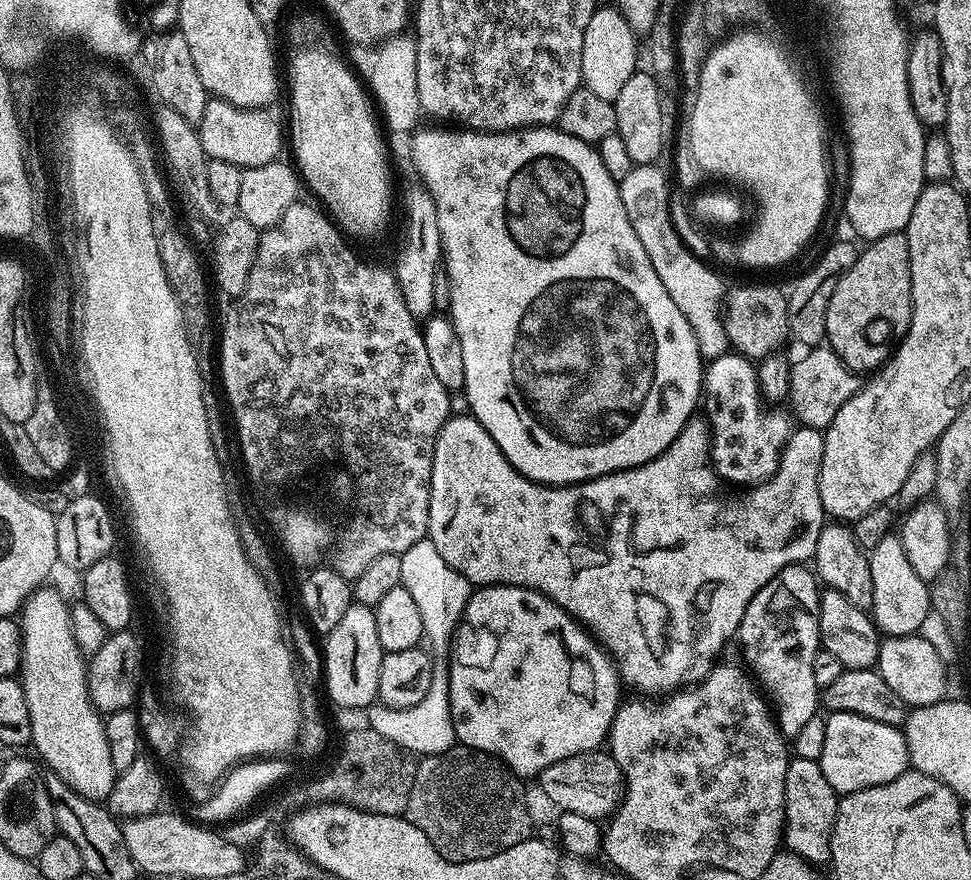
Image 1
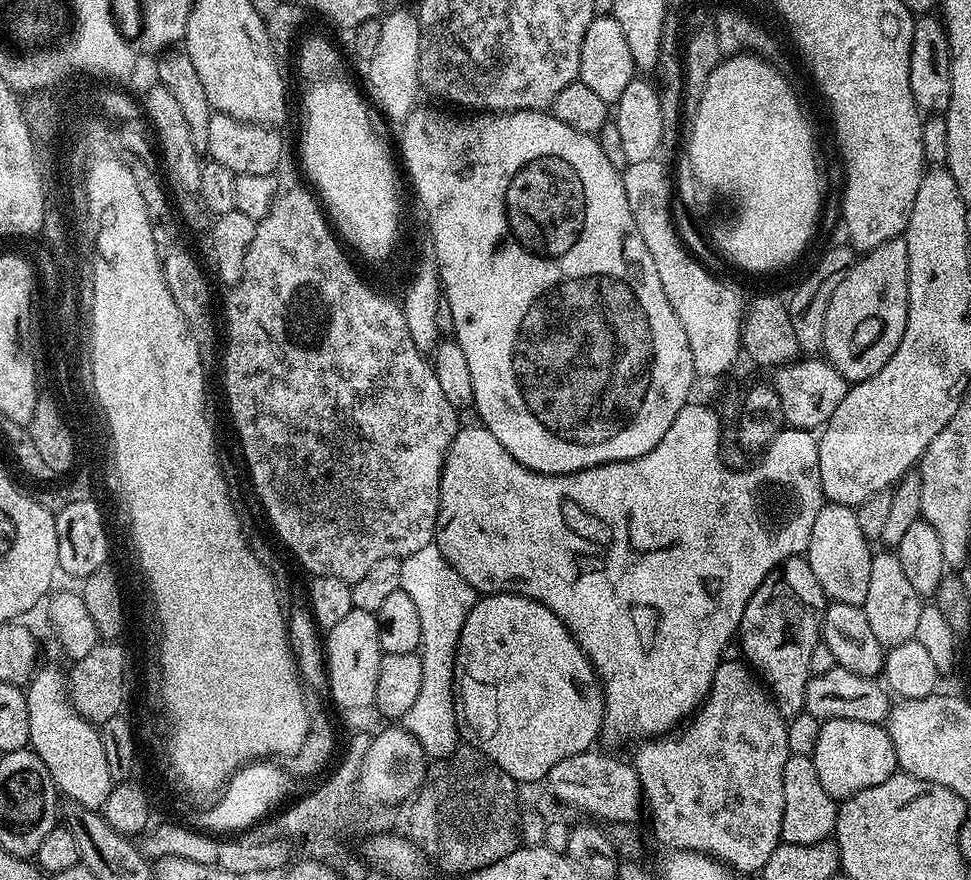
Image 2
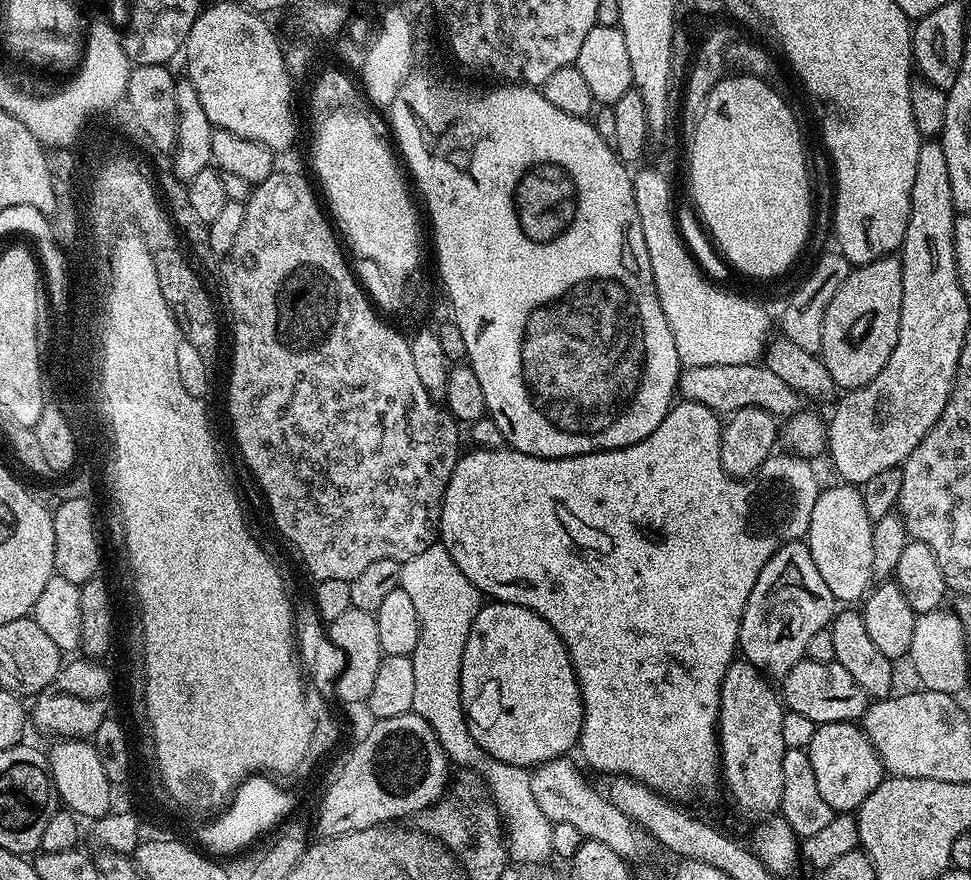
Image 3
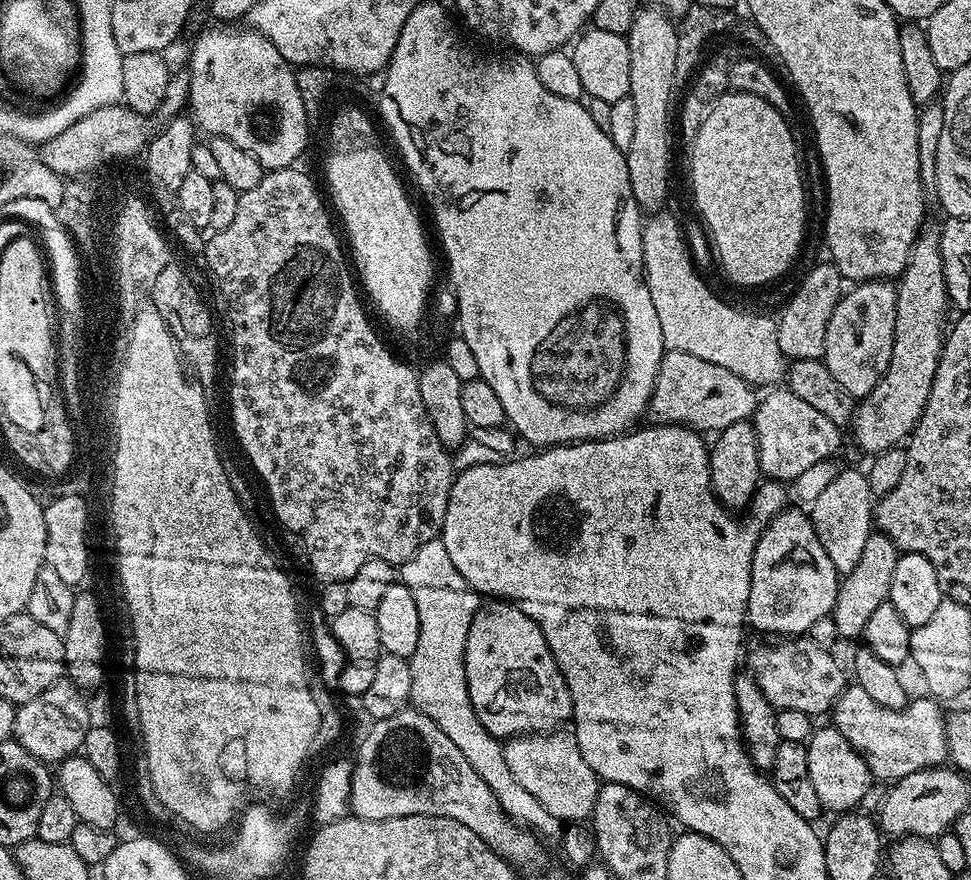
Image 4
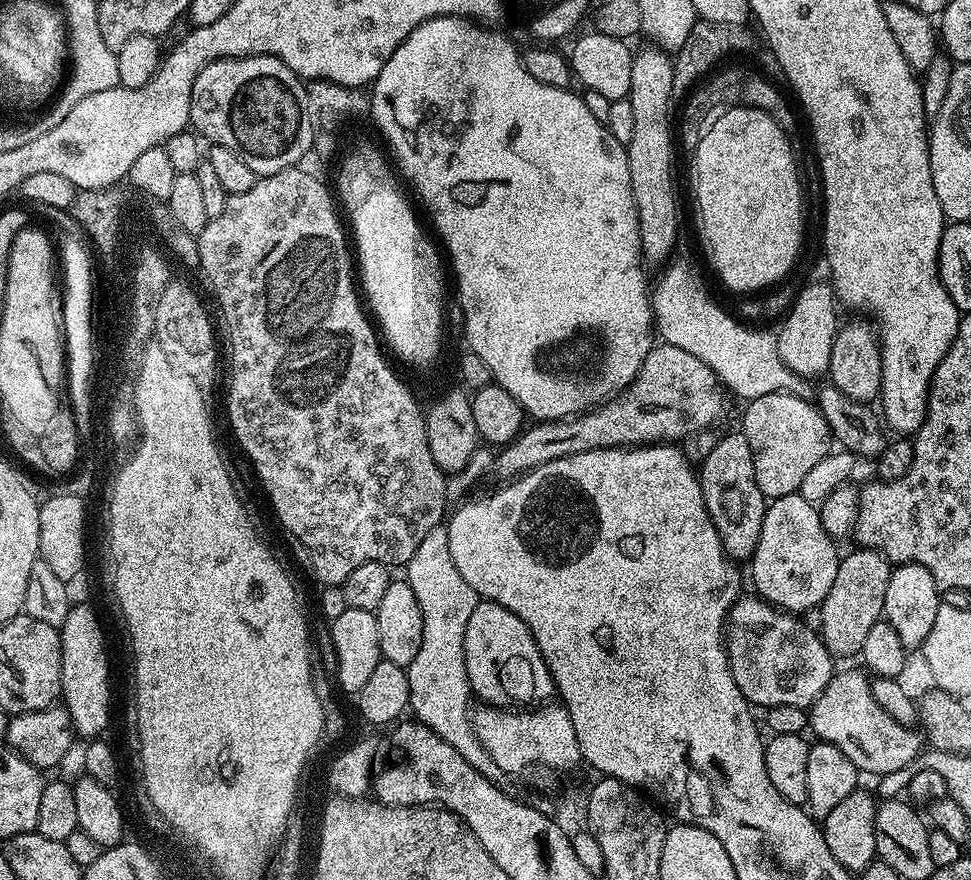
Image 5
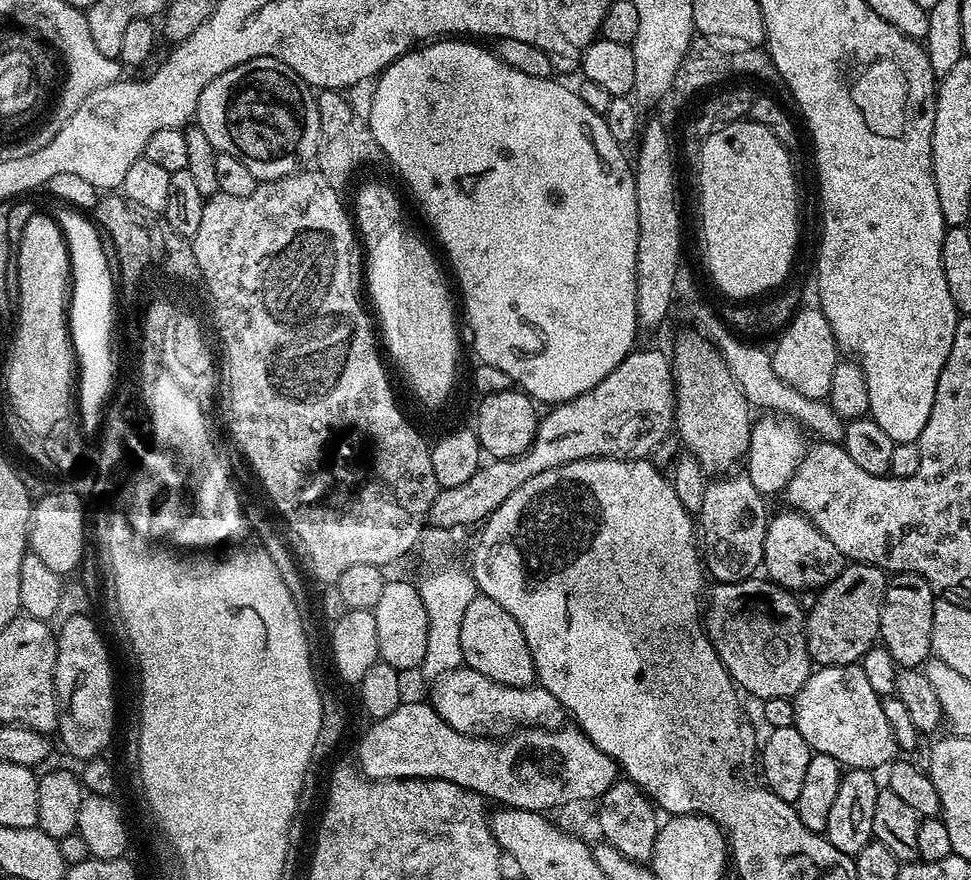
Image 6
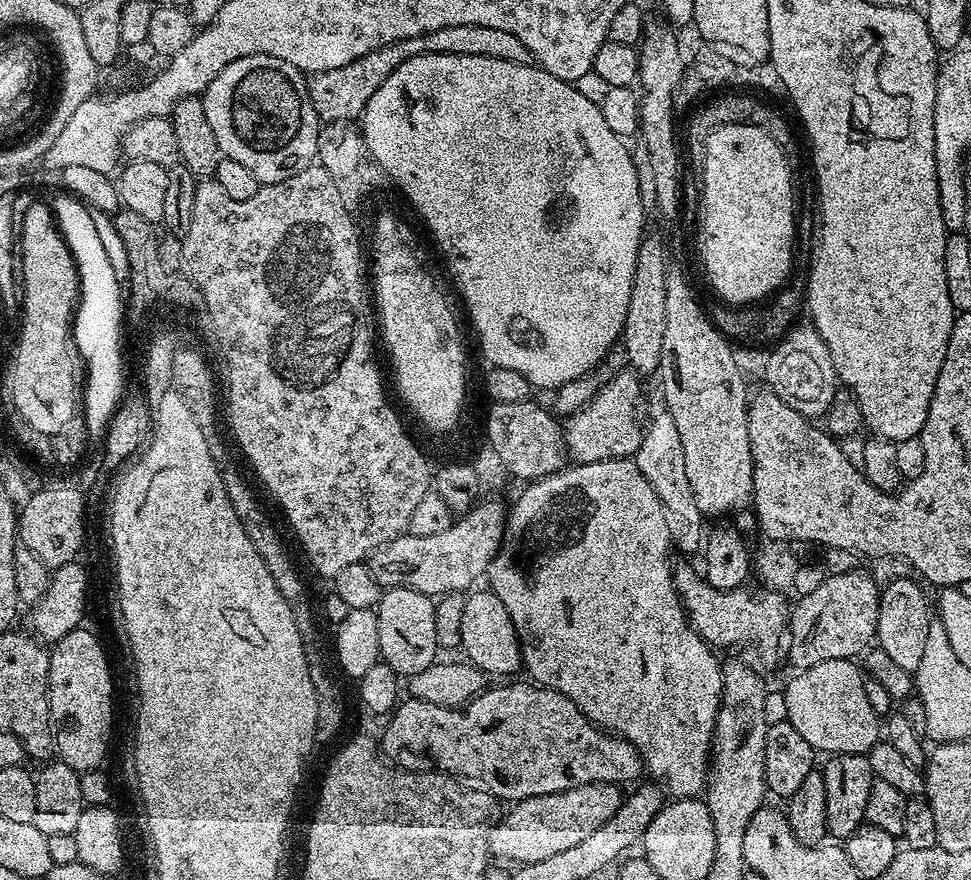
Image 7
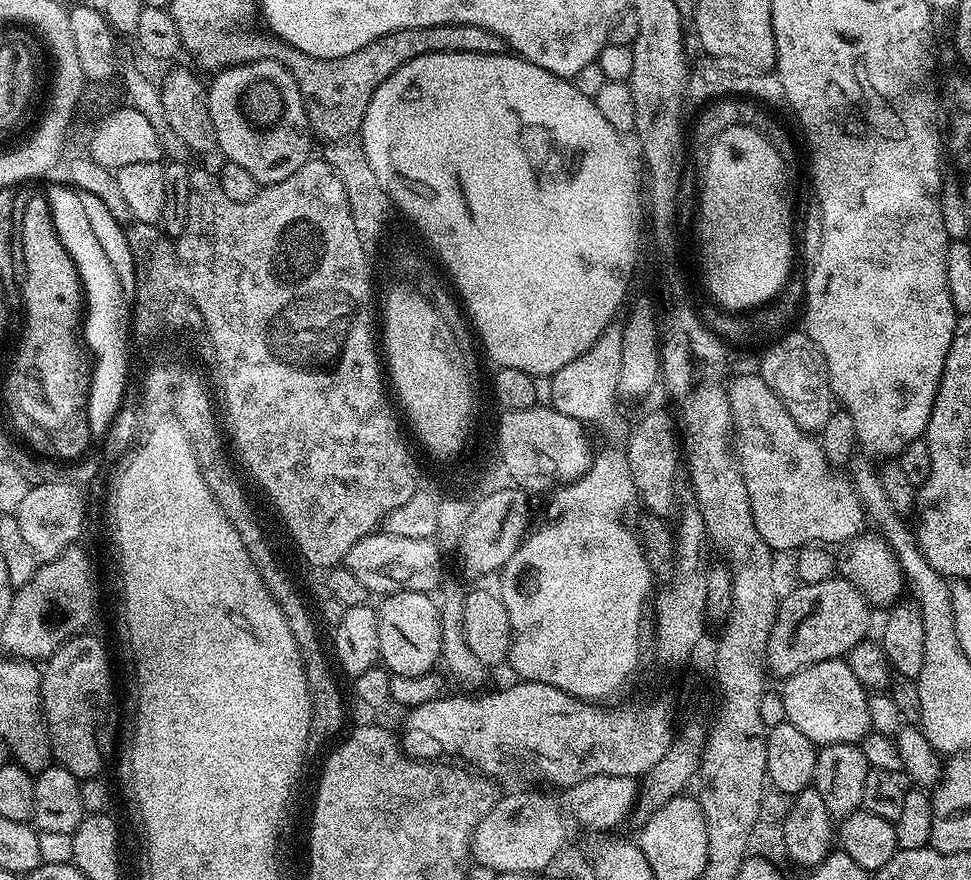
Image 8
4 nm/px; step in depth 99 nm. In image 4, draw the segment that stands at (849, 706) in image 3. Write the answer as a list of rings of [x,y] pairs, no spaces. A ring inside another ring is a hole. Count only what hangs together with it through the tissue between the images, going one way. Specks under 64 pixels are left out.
[[[784,638],[779,642],[768,642],[772,644],[756,644],[752,649],[747,649],[746,664],[748,660],[747,671],[758,684],[762,694],[766,696],[766,702],[770,702],[773,708],[779,710],[802,710],[810,717],[819,717],[819,712],[827,713],[835,704],[840,693],[846,687],[846,679],[840,673],[840,668],[836,665],[836,660],[820,644],[808,640],[812,638]]]

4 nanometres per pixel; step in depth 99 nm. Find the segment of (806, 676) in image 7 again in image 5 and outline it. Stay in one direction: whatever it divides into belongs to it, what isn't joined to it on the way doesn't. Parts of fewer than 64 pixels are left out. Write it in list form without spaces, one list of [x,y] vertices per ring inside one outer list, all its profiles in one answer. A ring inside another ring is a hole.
[[[837,671],[833,675],[826,690],[822,690],[820,697],[812,703],[810,732],[816,735],[817,741],[838,746],[861,773],[888,776],[891,772],[902,771],[919,754],[922,736],[909,725],[894,722],[894,718],[874,702],[869,677],[860,672]]]

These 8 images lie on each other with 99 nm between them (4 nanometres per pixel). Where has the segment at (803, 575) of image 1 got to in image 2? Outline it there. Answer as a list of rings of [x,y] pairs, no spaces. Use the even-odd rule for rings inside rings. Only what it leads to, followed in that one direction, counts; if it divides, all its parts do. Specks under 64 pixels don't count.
[[[803,555],[783,560],[754,590],[742,614],[738,644],[785,718],[805,711],[812,655],[821,643],[826,595]]]

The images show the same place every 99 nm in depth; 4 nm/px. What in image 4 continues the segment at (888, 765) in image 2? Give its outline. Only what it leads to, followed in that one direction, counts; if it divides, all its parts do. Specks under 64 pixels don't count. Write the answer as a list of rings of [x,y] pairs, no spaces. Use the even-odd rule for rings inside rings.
[[[825,726],[813,731],[806,741],[806,747],[810,762],[810,782],[814,782],[821,809],[828,811],[829,808],[832,814],[847,814],[859,809],[868,787],[874,784],[874,777],[854,746],[850,746],[850,742],[846,742],[846,738],[842,738],[836,728]]]

